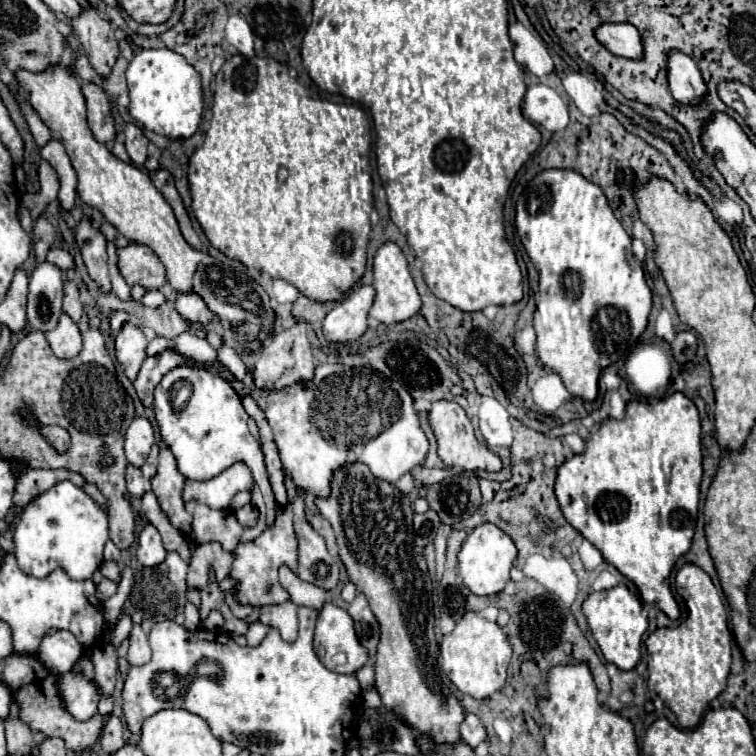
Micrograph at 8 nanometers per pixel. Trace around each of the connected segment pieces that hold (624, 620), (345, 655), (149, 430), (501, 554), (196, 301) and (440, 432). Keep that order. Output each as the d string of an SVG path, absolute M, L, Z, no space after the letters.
M616 585L606 591L592 591L584 605L582 611L586 615L588 627L600 645L604 657L608 663L614 663L616 667L630 671L636 667L640 661L640 641L644 631L648 629L648 621L642 613L642 603L638 597L634 597L626 585Z
M324 603L322 611L318 613L316 621L316 631L314 631L314 651L318 659L322 661L324 667L336 673L356 673L364 663L368 663L368 653L366 649L358 643L358 637L354 633L354 621L348 615L346 609L334 605L334 603Z
M136 417L126 431L126 457L132 465L142 467L154 445L154 427L146 417Z
M492 523L476 527L472 535L462 543L462 549L458 553L460 575L464 579L464 585L476 595L494 595L504 591L506 583L510 581L510 569L514 559L516 559L516 545L502 529L498 529Z
M196 293L178 295L178 299L176 299L176 309L178 309L178 313L182 313L182 317L188 319L188 321L202 321L202 323L206 325L208 321L214 319L214 315L206 309L204 301L202 301Z
M434 401L432 409L428 411L428 423L434 431L436 443L438 443L438 457L446 467L454 469L464 469L464 471L476 471L476 469L486 469L486 471L500 471L502 461L498 455L494 455L486 445L482 445L472 429L470 419L466 417L464 409L458 403L452 401Z

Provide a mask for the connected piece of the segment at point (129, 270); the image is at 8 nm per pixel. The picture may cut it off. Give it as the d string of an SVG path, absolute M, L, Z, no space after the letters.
M130 243L124 249L118 249L118 267L128 285L142 285L144 289L160 289L166 283L166 269L156 257L156 253L140 243Z

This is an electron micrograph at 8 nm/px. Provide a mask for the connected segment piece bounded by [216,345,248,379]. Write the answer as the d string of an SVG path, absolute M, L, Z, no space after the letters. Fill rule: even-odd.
M222 345L220 349L216 349L216 359L226 367L226 369L230 369L230 373L236 377L236 379L242 379L248 371L246 371L246 367L244 367L244 363L242 363L242 359L240 359L240 355L234 351L234 349L230 349L228 345Z

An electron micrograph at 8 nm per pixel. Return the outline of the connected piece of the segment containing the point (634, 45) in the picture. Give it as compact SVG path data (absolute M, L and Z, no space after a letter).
M604 23L594 29L594 37L614 55L630 59L642 57L640 33L630 23Z

